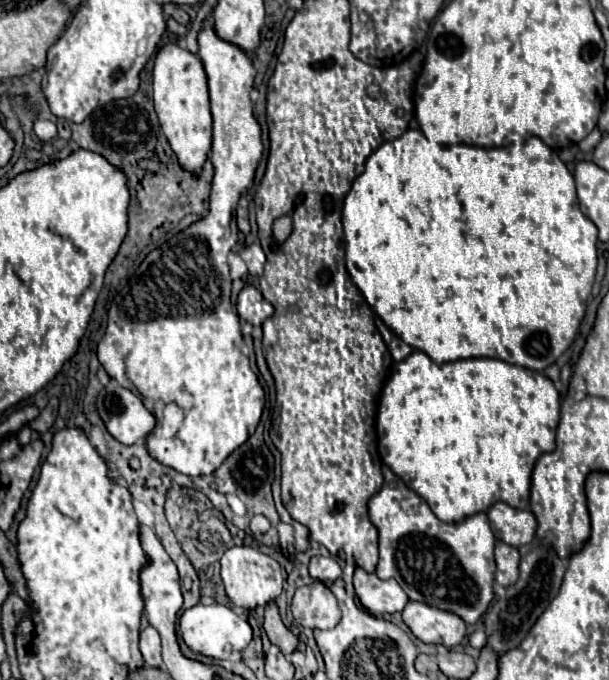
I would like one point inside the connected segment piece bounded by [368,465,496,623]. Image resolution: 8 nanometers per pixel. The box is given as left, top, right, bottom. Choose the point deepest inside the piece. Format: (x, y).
(451, 566)

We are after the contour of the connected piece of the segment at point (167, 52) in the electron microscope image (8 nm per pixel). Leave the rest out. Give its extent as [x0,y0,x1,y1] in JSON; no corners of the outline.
[154,43,212,173]

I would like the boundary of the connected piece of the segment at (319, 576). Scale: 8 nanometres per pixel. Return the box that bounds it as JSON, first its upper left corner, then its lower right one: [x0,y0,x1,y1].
[308,555,342,581]

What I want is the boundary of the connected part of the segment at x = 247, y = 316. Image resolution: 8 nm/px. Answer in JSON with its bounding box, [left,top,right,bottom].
[236,285,274,325]

